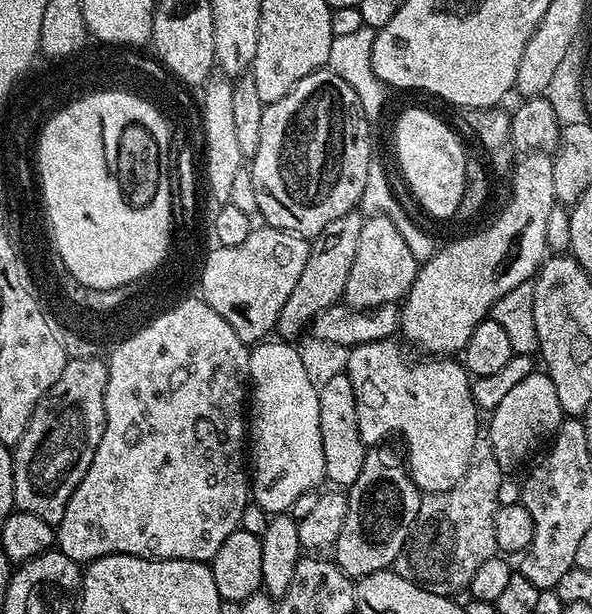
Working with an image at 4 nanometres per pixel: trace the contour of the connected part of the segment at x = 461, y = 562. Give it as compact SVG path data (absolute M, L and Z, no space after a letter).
M479 437L474 445L468 472L448 492L422 494L418 515L406 538L404 548L396 556L394 573L428 592L458 596L470 585L472 576L484 560L499 553L496 544L496 512L502 494L504 468L496 460L489 437Z

